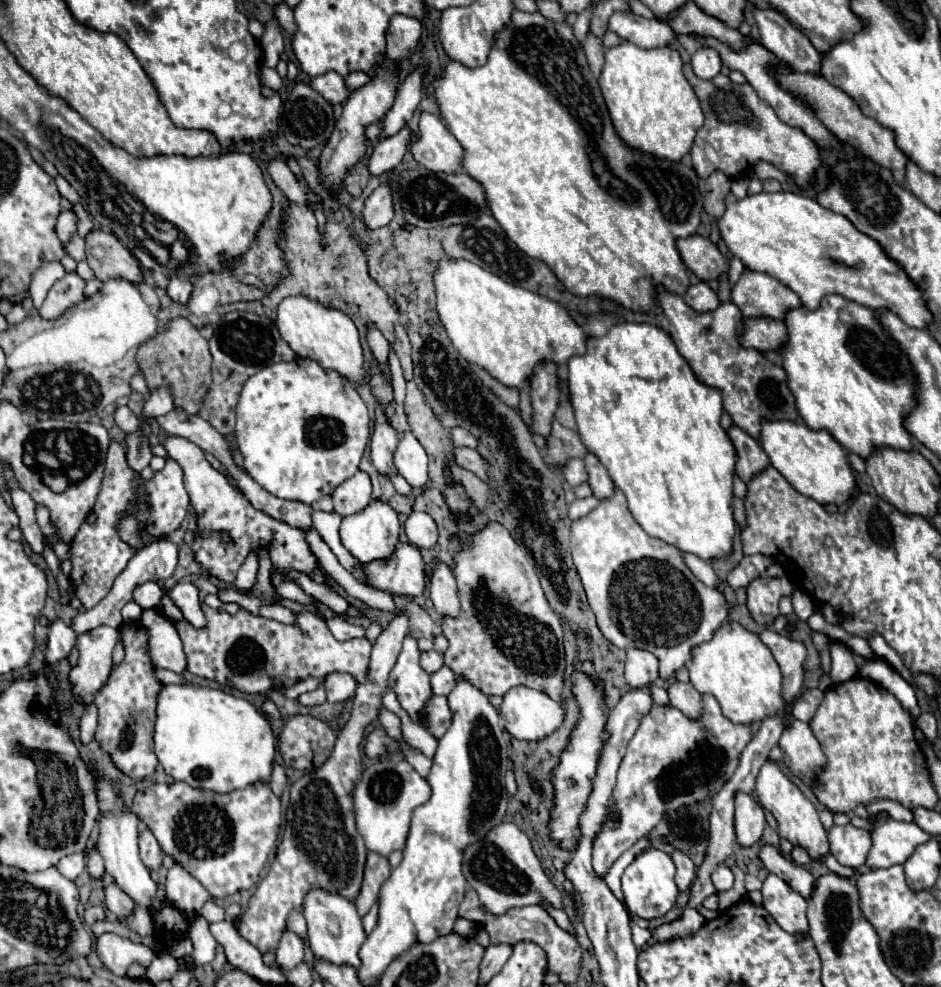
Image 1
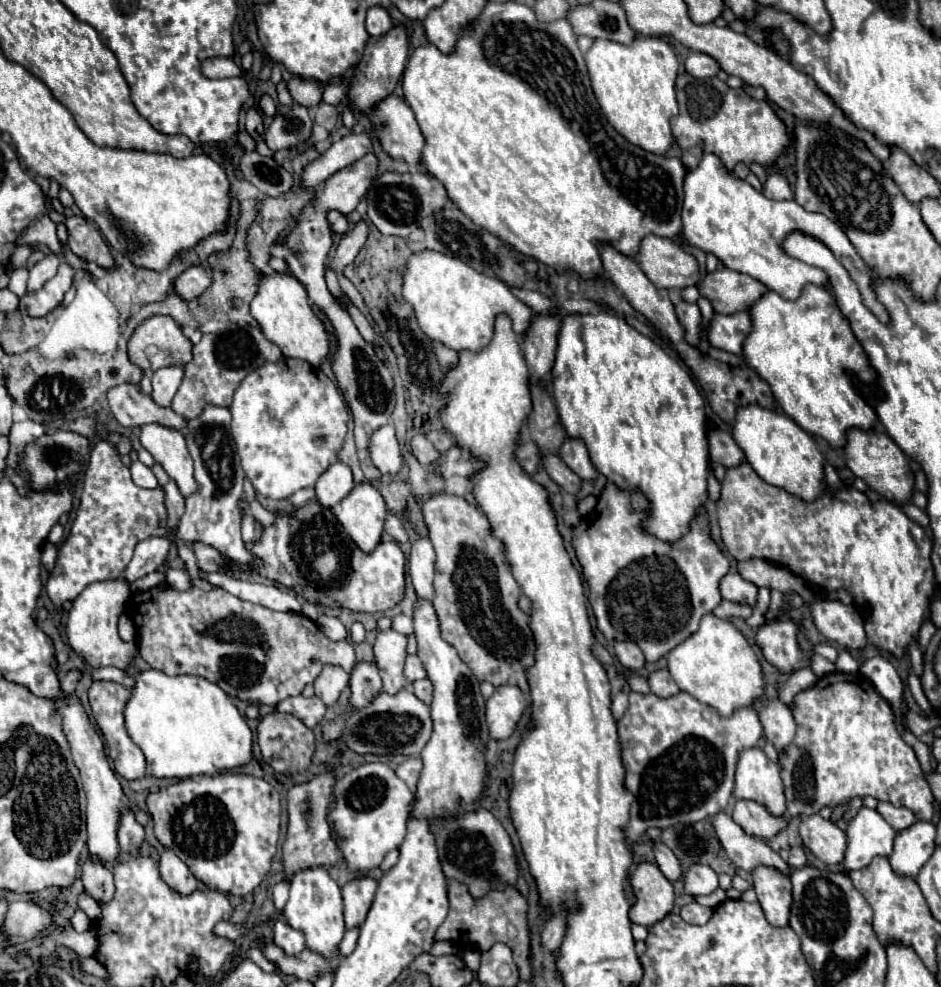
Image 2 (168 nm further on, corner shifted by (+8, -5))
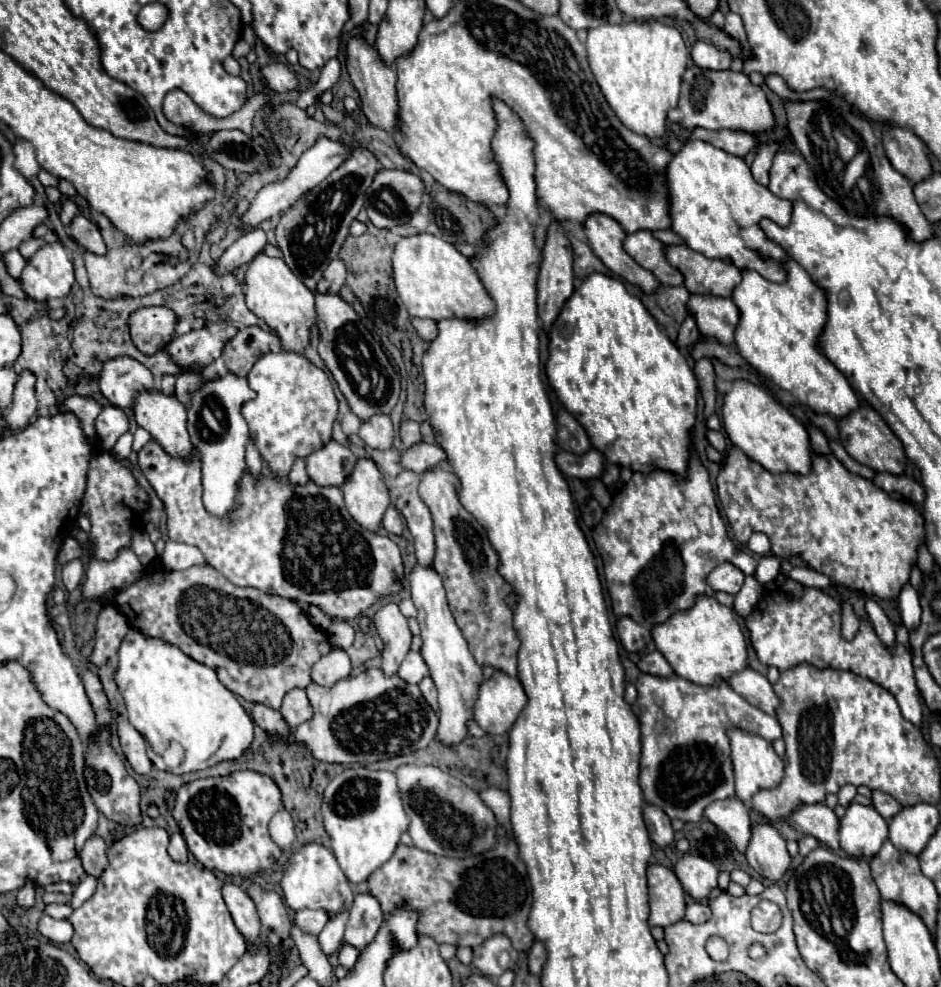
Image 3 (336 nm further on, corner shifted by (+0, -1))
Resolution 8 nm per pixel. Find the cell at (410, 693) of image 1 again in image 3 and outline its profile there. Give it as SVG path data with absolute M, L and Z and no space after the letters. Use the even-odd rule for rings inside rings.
M386 603L374 615L374 629L386 645L382 651L382 671L386 675L394 675L410 651L412 633L408 629L408 621L396 603Z

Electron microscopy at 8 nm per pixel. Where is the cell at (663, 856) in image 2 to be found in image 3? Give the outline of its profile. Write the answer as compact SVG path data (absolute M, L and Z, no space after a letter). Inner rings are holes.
M646 803L644 807L644 821L650 833L650 839L658 845L658 847L666 847L674 841L674 829L670 823L670 817L666 817L666 813L662 813L662 809L658 809L656 805Z

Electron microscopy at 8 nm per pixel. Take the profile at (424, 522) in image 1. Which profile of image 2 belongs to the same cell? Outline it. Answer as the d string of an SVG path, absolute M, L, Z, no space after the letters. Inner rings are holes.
M392 513L386 517L384 531L386 531L388 535L392 535L398 543L406 543L406 541L408 541L408 533L406 533L406 529L404 529L404 523L402 523L396 515L392 515Z

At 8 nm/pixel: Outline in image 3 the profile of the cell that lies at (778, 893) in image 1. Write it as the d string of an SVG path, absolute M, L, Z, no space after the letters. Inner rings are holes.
M768 821L752 823L752 837L746 849L746 859L762 877L770 881L778 881L790 865L786 841Z

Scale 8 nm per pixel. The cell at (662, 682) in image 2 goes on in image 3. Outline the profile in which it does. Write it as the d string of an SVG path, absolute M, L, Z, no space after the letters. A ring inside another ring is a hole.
M652 651L652 653L642 655L640 661L638 661L638 669L644 671L644 673L658 675L658 677L668 677L668 675L672 675L672 667L670 667L668 661L664 659L664 655L658 653L658 651Z

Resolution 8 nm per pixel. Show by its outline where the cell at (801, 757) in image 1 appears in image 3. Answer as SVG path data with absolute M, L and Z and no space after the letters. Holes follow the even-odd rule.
M746 667L738 673L732 673L728 679L728 685L740 695L744 697L750 705L762 709L768 715L776 715L776 707L778 707L778 697L770 685L770 681L754 671L752 667Z

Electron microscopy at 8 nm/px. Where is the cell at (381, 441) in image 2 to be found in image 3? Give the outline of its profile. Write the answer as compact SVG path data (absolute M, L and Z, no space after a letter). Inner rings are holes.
M374 415L362 421L358 435L372 449L390 449L394 441L394 427L388 415Z

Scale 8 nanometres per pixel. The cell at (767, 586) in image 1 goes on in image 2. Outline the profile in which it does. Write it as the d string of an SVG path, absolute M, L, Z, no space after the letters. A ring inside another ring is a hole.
M728 573L720 581L720 593L724 599L734 601L734 603L746 603L750 607L756 605L758 597L758 587L750 581L744 581L738 573Z

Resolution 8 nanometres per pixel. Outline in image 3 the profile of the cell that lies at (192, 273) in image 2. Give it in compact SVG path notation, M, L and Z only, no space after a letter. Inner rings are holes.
M258 227L258 229L252 229L250 233L246 233L244 237L236 239L226 251L224 255L218 259L216 263L216 271L220 275L226 275L230 273L232 269L236 269L238 265L244 265L248 261L252 261L254 255L258 255L266 245L266 233Z

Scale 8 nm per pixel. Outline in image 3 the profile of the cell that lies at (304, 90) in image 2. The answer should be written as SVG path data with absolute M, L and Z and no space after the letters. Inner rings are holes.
M268 63L260 69L260 75L266 81L268 91L286 93L286 91L292 91L298 87L296 73L284 63Z

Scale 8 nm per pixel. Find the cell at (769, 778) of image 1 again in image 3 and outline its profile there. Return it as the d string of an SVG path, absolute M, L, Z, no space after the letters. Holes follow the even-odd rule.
M740 727L728 729L726 733L728 733L728 739L730 739L730 757L732 757L732 765L734 765L734 777L736 777L736 795L744 803L750 803L754 793L758 793L760 789L776 787L782 781L784 763L774 753L772 743L758 737L756 733L748 733Z

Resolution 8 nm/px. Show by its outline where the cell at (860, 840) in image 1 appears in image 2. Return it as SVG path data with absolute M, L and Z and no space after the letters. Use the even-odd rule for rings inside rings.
M820 815L802 817L800 837L804 845L826 865L840 865L846 853L846 833Z

